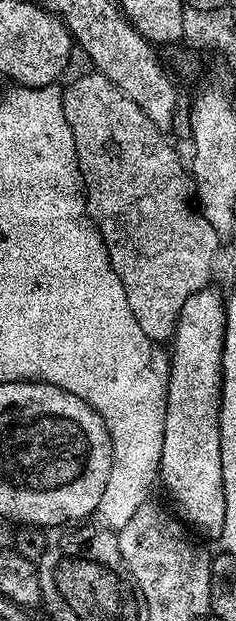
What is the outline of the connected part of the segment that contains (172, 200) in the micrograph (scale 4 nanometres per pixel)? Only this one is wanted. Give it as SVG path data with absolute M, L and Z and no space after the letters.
M90 70L87 76L78 76L70 85L65 85L62 101L74 135L78 169L84 185L85 211L102 235L110 264L124 286L132 314L142 324L142 329L150 333L151 340L169 341L188 298L211 283L210 275L214 272L220 243L218 232L198 210L194 182L187 165L162 137L163 129L151 122L148 114L144 114L144 110L140 110L140 106L136 106L136 102L125 96L109 78L97 70Z

